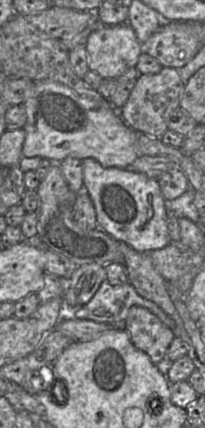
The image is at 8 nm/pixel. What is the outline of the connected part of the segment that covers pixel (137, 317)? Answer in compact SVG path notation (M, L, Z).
M141 306L130 308L124 328L133 345L146 353L156 366L167 358L169 346L176 337L156 315Z

